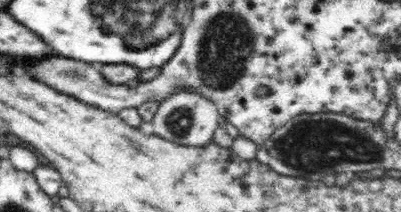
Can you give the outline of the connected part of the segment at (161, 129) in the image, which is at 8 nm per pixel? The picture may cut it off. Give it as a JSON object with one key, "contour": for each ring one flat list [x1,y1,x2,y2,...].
{"contour":[[177,90,159,104,157,113,151,121,153,135,162,139,181,143,181,145,204,146,213,142,213,135,219,126,220,112,214,101,206,99,191,90]]}

